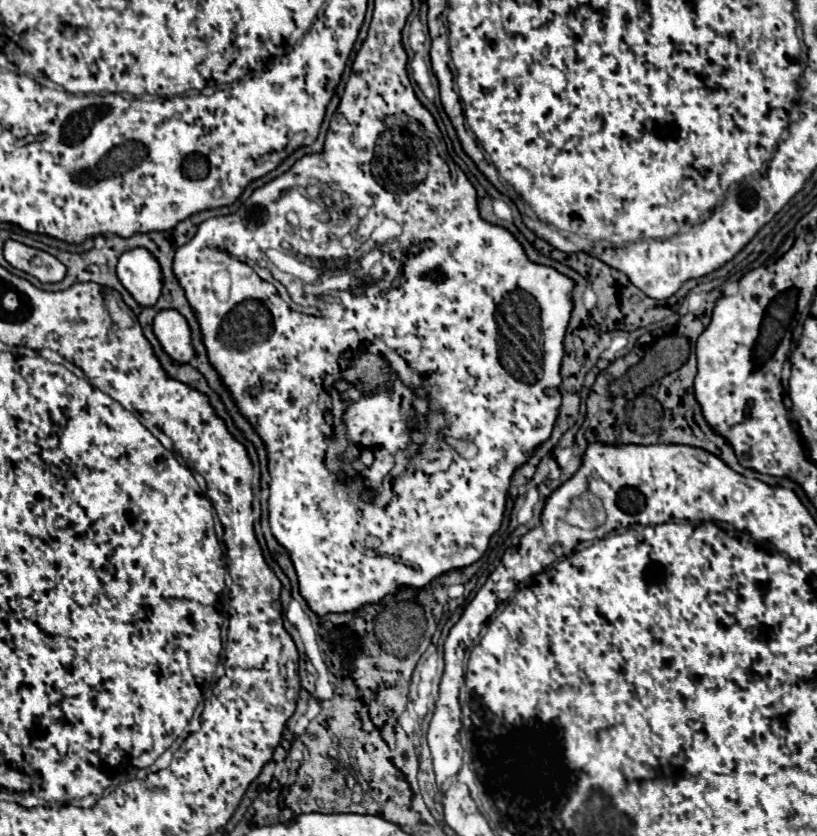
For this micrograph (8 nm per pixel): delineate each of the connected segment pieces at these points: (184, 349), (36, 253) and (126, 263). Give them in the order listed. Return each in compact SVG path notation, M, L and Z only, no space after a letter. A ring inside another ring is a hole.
M160 311L154 319L154 335L174 365L186 365L194 357L190 327L178 311Z
M6 241L4 259L12 267L36 277L40 283L60 283L66 275L66 267L56 257L46 251L26 247L18 241Z
M144 249L126 251L118 259L116 273L120 283L136 299L138 305L142 307L156 305L162 289L162 275L160 267L156 267L156 259L152 259L148 251Z

